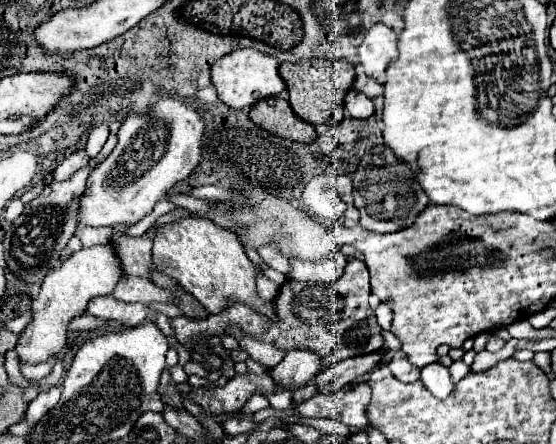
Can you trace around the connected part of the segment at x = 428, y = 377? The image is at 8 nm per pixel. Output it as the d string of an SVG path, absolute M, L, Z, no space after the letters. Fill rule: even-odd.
M434 362L434 364L426 366L426 368L422 370L420 380L424 382L424 386L426 386L436 398L446 398L446 396L454 390L454 382L452 382L450 370L448 370L448 366L444 366L444 364L440 364L440 362Z

